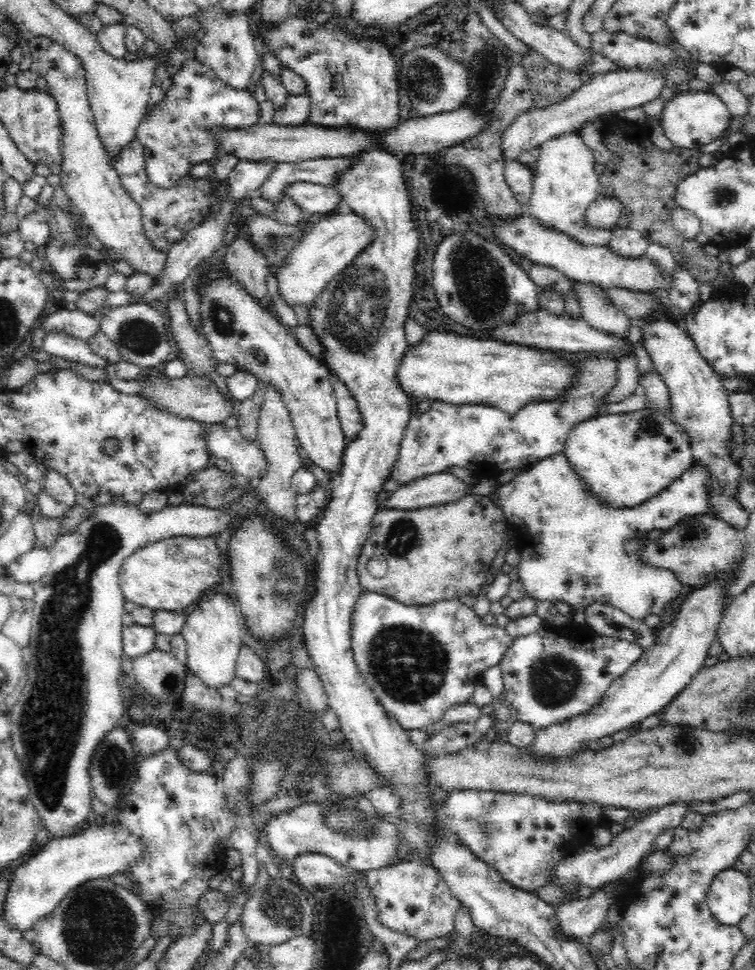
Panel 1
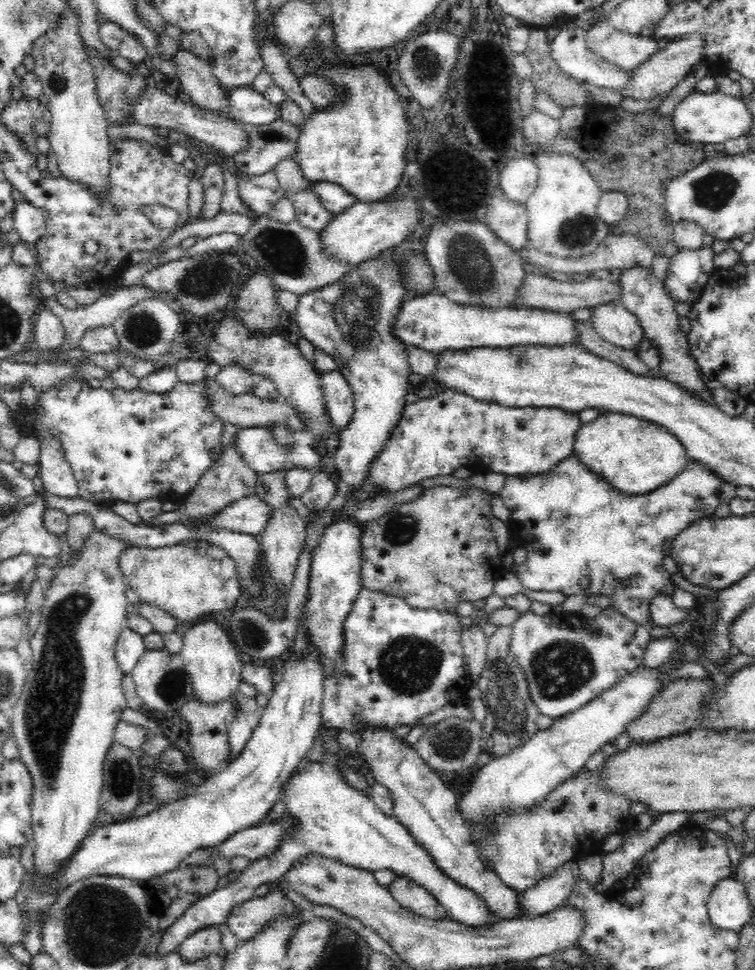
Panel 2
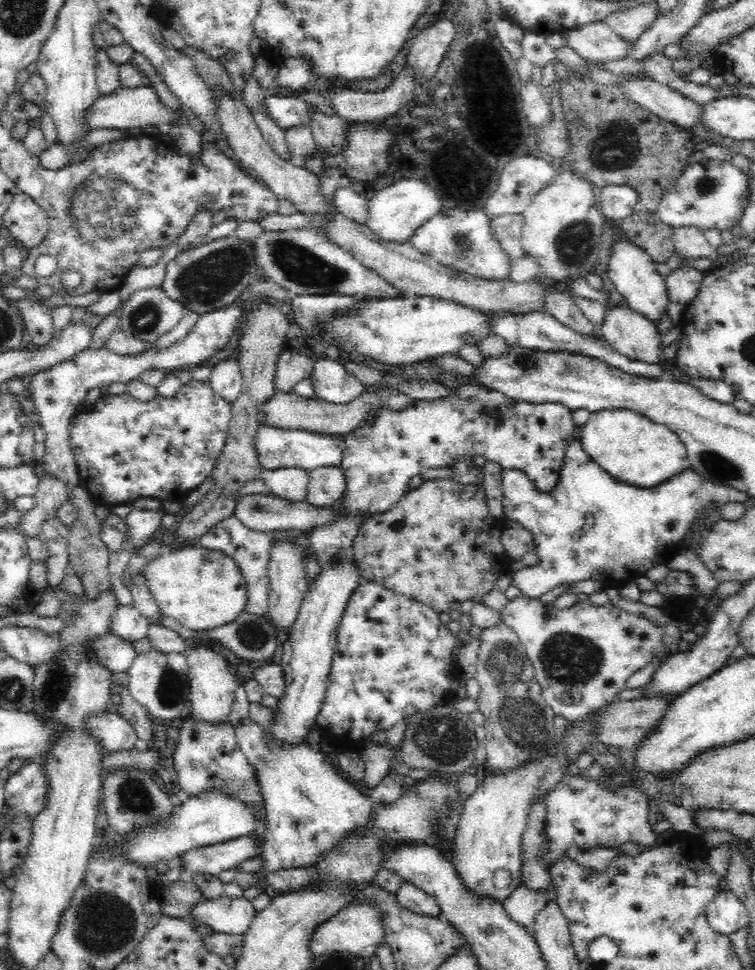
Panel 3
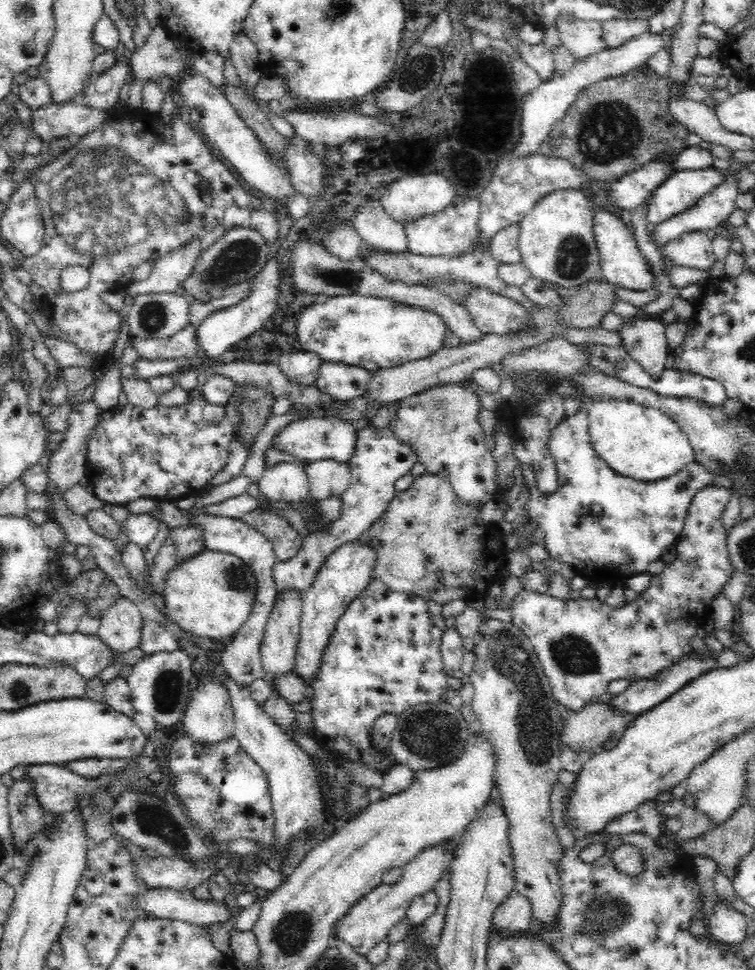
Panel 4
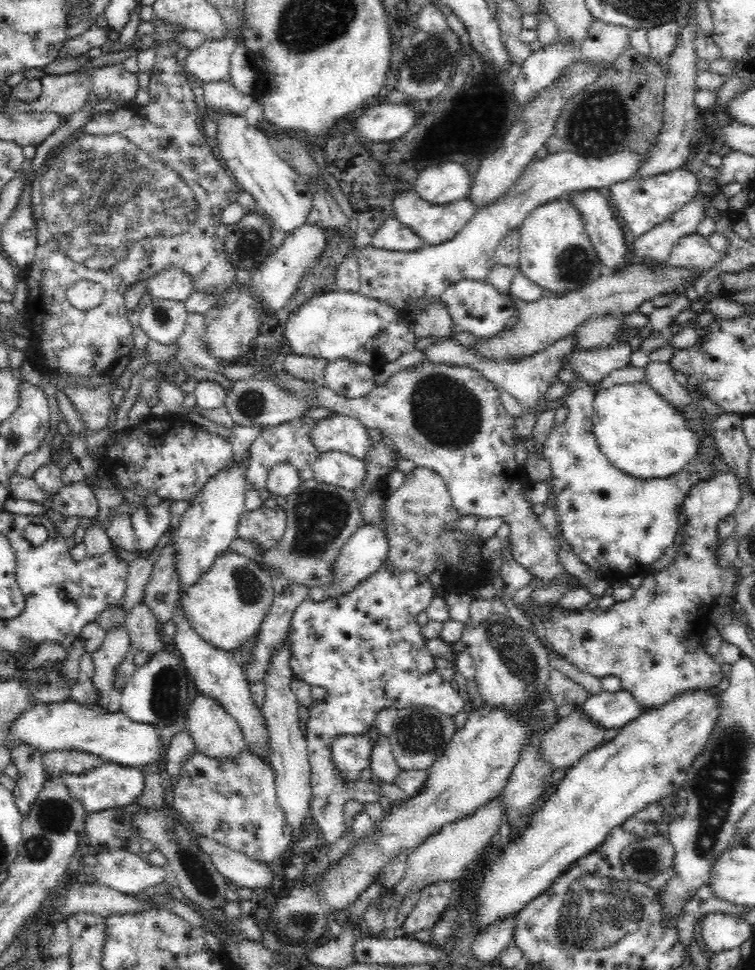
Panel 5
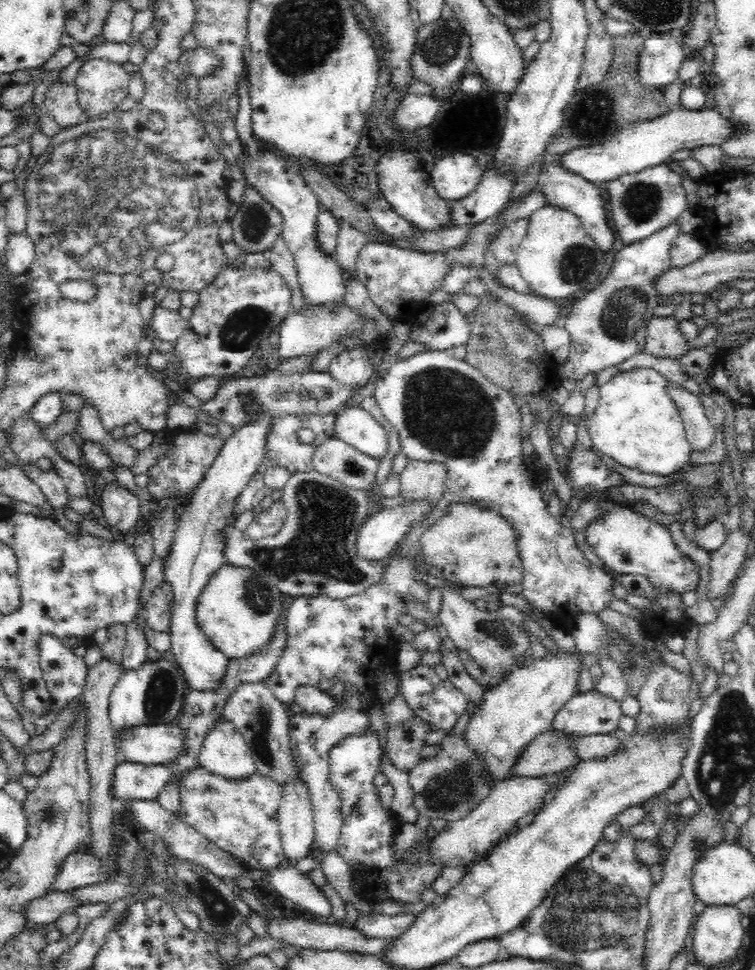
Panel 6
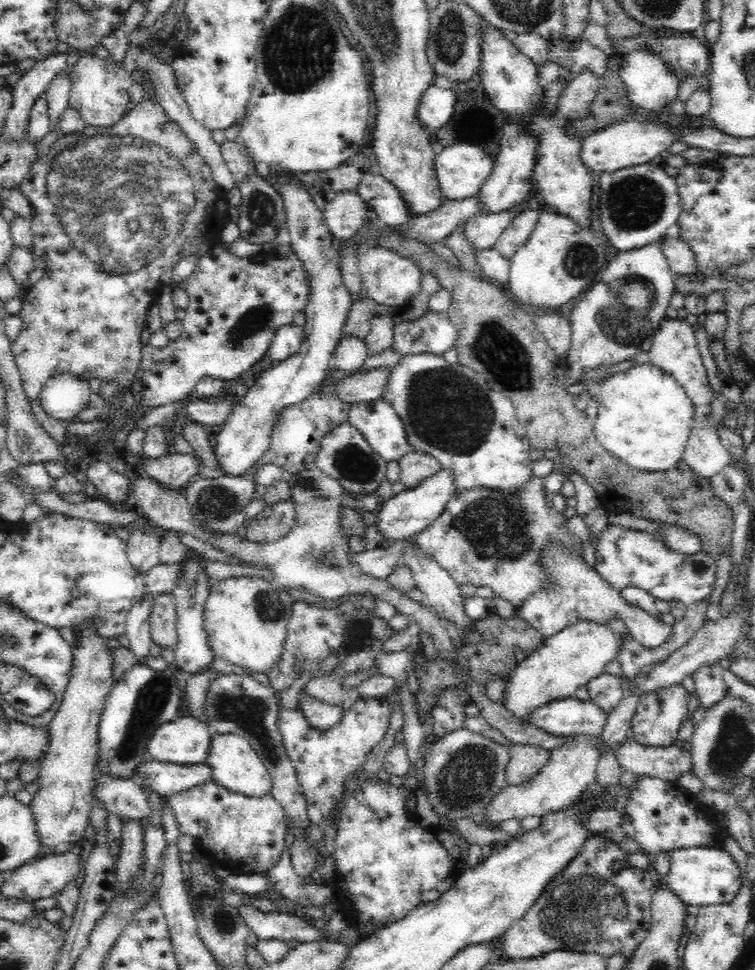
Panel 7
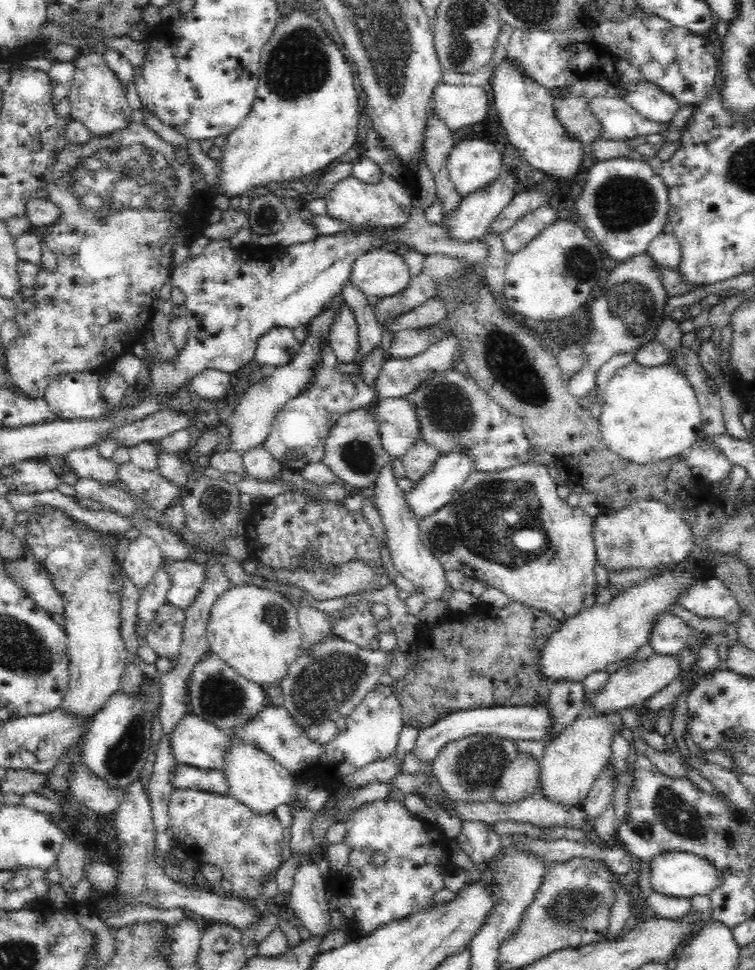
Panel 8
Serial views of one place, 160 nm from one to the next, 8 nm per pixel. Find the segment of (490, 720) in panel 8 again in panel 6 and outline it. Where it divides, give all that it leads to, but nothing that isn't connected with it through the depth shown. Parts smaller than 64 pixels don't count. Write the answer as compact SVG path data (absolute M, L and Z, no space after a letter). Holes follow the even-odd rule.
M595 690L578 692L555 712L550 728L572 737L610 734L618 728L621 714L620 702Z

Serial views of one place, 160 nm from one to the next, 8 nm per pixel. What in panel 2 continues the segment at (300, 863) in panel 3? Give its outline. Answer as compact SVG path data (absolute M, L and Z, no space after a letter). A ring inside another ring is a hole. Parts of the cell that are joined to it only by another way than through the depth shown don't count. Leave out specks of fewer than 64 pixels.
M330 761L302 762L281 786L280 799L286 806L283 814L285 818L291 818L293 825L283 830L278 848L270 856L252 861L235 882L192 903L184 915L163 934L158 944L158 953L176 949L187 936L197 931L222 925L236 904L253 898L258 887L282 879L294 864L312 855L370 873L392 870L396 877L408 879L410 883L426 890L446 910L447 919L463 926L488 929L501 922L477 890L467 888L447 876L433 857L414 839L406 825L400 823L394 814L388 816L378 809L371 797L362 790L350 786L348 780Z

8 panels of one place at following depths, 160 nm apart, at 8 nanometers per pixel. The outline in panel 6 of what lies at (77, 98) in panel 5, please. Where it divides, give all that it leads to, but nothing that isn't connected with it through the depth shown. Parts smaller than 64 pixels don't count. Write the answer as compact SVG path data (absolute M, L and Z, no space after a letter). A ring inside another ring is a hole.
M56 79L46 92L43 108L48 109L48 114L60 128L67 129L85 120L83 110L77 103L76 91L74 84L64 86Z

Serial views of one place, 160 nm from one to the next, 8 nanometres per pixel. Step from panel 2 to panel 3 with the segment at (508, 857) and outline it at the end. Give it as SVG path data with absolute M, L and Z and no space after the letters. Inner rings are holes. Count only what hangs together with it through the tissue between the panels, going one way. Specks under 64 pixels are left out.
M566 774L546 795L546 805L546 837L549 838L551 850L545 855L547 864L554 864L556 860L566 856L568 849L574 846L583 849L598 845L615 849L616 846L627 842L645 846L646 849L657 846L658 834L648 822L650 801L640 789L622 788L618 794L611 794L599 788L596 781L586 779L581 774Z

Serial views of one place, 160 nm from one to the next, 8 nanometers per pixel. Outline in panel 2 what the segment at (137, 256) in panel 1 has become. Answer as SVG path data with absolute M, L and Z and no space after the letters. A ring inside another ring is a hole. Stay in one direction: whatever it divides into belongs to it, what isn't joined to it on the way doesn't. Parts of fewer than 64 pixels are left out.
M66 9L60 18L59 26L40 36L32 44L34 67L32 71L43 86L48 98L47 111L50 115L49 132L46 136L51 150L57 158L60 173L69 180L103 191L107 187L110 174L110 140L107 137L107 124L104 109L96 90L96 75L81 38L82 18L78 9Z

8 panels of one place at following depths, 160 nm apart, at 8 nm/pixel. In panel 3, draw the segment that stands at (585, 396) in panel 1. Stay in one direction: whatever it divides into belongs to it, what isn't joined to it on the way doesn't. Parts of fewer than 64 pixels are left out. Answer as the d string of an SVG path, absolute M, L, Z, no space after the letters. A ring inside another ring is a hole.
M460 385L452 390L450 396L434 400L414 400L404 410L394 411L387 406L376 416L365 420L363 424L342 436L346 452L340 466L346 479L346 490L338 518L325 522L306 532L306 538L298 542L303 554L303 561L316 560L322 566L338 554L350 553L354 538L364 522L372 516L390 511L404 493L407 493L409 481L420 475L425 468L442 468L450 464L456 457L481 455L500 464L500 468L516 468L527 474L534 488L540 493L550 493L556 488L563 454L566 452L568 440L574 438L572 430L576 428L572 418L572 410L561 402L542 402L533 404L524 400L513 400L502 392L488 391L484 387Z

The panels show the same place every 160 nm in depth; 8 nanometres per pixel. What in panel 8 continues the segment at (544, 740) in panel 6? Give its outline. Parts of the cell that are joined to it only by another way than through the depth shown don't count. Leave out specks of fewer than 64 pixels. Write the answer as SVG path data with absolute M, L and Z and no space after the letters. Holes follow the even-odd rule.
M519 751L516 760L507 765L497 784L489 792L489 801L498 804L514 804L537 792L539 782L539 766L534 756Z

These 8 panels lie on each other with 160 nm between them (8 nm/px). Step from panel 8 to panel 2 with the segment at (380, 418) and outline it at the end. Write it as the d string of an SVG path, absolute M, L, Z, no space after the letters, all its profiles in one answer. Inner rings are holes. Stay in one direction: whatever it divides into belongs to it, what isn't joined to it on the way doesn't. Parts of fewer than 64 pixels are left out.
M253 427L240 429L236 434L237 446L239 452L242 453L244 461L256 471L259 475L268 474L270 472L278 472L278 470L290 470L292 468L302 468L311 472L319 471L322 466L322 454L318 452L314 445L310 444L292 444L292 446L283 446L274 432L266 427Z

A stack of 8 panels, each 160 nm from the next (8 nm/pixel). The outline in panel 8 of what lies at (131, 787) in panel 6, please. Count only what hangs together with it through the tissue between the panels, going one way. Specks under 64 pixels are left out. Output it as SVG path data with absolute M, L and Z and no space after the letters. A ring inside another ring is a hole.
M182 763L178 764L178 770L174 774L174 787L230 795L230 785L224 771L202 770Z

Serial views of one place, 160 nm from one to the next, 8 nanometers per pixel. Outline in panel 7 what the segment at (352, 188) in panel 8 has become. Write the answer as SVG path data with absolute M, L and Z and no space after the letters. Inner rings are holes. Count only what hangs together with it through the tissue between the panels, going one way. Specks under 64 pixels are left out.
M357 189L329 193L328 196L327 205L322 210L323 219L334 240L354 236L360 228L377 220L374 207L362 199Z

